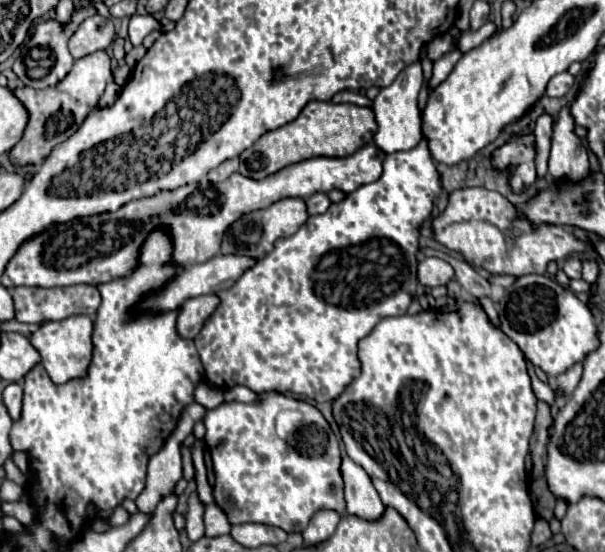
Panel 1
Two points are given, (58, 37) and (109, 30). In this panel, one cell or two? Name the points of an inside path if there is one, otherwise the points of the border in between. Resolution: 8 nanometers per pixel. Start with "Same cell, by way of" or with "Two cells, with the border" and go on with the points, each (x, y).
Two cells, with the border (74, 60), (68, 48), (69, 37), (77, 30), (80, 22), (83, 22), (91, 15), (97, 14)

